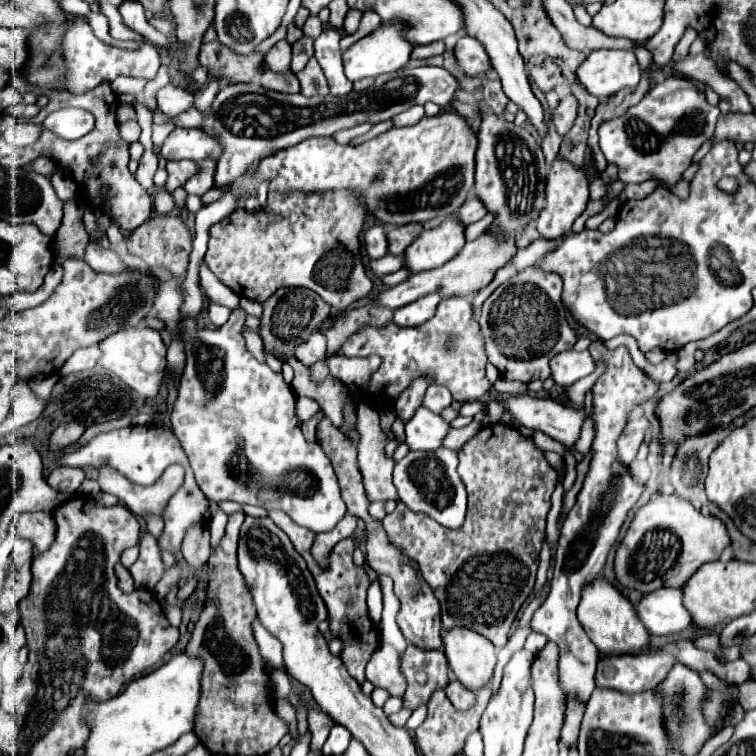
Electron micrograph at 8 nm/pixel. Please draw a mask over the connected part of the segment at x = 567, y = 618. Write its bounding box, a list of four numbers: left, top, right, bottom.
[532,343,658,703]

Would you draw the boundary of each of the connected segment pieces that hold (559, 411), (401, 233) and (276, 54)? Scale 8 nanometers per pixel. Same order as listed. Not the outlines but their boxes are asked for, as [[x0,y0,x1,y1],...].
[[487,395,586,447],[386,221,440,255],[266,39,290,73]]

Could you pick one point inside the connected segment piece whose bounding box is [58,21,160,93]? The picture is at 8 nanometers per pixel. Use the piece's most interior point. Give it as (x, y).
(90, 61)

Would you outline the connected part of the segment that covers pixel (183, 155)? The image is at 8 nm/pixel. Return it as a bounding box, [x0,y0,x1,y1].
[162,127,222,161]

